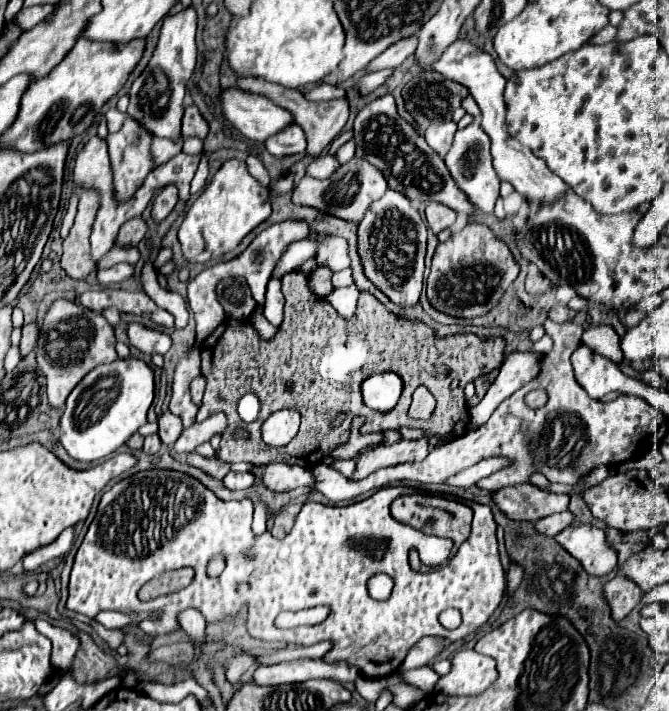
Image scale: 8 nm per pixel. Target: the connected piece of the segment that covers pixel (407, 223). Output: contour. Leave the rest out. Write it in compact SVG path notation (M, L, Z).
M388 190L380 200L372 202L358 224L358 256L364 276L382 290L390 302L406 308L416 306L422 290L426 226L412 202L396 190Z

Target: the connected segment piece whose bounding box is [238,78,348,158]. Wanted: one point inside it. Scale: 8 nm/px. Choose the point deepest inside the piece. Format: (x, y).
(321, 121)

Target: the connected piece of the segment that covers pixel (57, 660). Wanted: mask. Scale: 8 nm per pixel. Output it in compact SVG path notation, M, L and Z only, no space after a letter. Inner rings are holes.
M34 622L34 624L36 624L38 632L42 632L46 638L52 640L52 658L50 658L52 668L58 670L58 672L68 670L68 666L74 660L74 654L78 650L78 646L80 646L78 638L70 630L66 630L66 628L56 628L56 626L50 624L50 628L44 630L42 628L44 622Z

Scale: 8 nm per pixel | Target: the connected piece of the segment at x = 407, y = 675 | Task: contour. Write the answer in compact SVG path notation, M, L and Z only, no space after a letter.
M422 666L422 668L414 668L414 670L406 670L402 672L402 680L422 692L432 692L434 684L438 680L438 674L430 668L430 666Z

